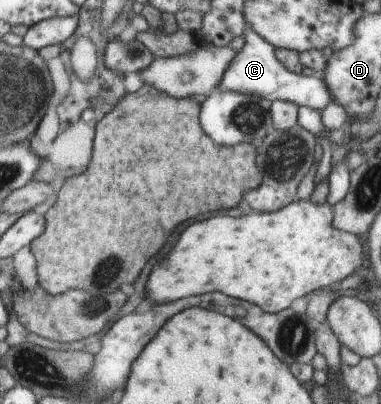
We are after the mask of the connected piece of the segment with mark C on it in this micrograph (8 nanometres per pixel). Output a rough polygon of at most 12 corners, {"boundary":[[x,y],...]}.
{"boundary":[[248,24],[217,90],[324,110],[321,76],[289,71]]}

